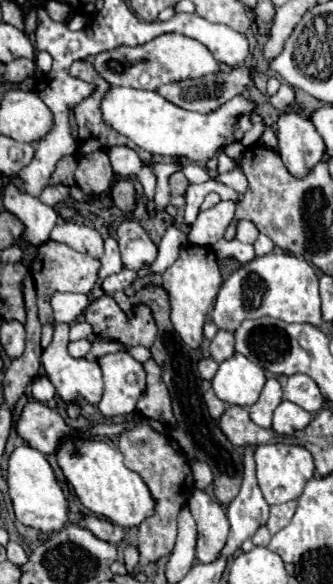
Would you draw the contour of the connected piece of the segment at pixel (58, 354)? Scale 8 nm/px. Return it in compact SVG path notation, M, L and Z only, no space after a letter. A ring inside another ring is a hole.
M60 323L56 325L54 331L54 339L52 343L42 351L42 365L46 369L48 379L52 381L52 385L56 387L60 399L64 403L74 403L78 399L84 399L90 405L98 405L102 399L102 371L100 365L96 361L86 361L86 359L74 359L68 355L66 345L68 345L68 323Z

